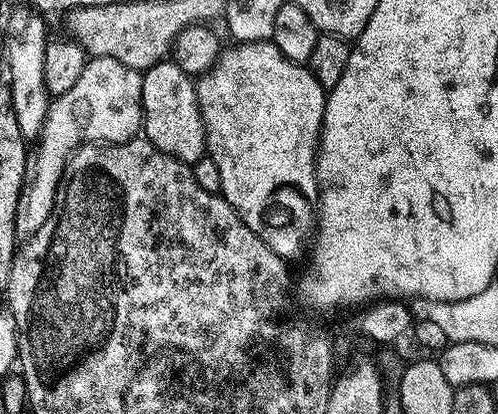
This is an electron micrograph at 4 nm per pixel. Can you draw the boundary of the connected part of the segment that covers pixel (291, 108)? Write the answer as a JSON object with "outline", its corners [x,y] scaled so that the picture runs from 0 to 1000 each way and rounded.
{"outline":[[[544,99],[514,101],[508,109],[474,104],[464,114],[468,118],[452,116],[436,143],[434,157],[394,196],[402,275],[410,280],[410,321],[418,329],[414,370],[416,377],[430,384],[430,396],[438,401],[438,415],[446,430],[442,473],[462,490],[462,500],[470,500],[470,510],[482,522],[486,539],[494,539],[494,548],[502,548],[502,558],[510,558],[510,568],[518,568],[518,577],[526,577],[526,587],[534,587],[534,597],[542,597],[542,606],[550,606],[560,621],[584,626],[584,621],[600,616],[610,580],[624,563],[629,570],[639,543],[639,362],[643,309],[651,295],[655,217],[643,208],[639,191],[631,191],[622,169],[600,147],[574,143],[574,133],[566,133],[566,123],[558,123],[558,114]]]}

